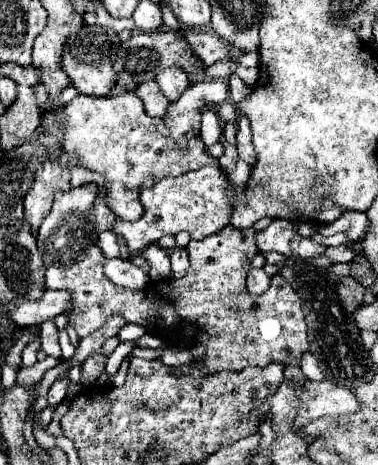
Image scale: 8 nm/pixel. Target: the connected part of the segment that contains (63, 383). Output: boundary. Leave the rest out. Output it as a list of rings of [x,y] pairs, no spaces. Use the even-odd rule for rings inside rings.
[[[58,378],[58,380],[52,384],[52,388],[50,388],[50,392],[48,392],[48,406],[50,406],[50,408],[58,406],[58,404],[66,398],[66,388],[68,388],[68,384],[70,384],[68,378]]]

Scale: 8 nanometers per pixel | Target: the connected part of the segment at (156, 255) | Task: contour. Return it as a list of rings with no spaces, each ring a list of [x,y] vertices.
[[[152,244],[146,250],[142,250],[140,256],[150,264],[150,276],[154,282],[170,278],[170,258],[168,258],[166,250]]]

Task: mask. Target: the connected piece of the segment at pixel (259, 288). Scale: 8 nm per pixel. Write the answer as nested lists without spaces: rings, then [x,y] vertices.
[[[256,268],[254,274],[246,278],[246,288],[248,288],[250,294],[262,294],[268,286],[270,286],[268,274],[262,268]]]

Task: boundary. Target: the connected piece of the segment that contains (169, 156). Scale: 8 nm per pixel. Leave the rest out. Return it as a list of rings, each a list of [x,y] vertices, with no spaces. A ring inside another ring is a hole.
[[[208,80],[194,84],[186,90],[186,94],[180,98],[180,102],[172,102],[168,106],[168,112],[164,118],[152,118],[144,112],[140,98],[134,92],[124,92],[120,96],[112,98],[94,98],[78,94],[72,102],[68,102],[64,108],[50,112],[42,118],[42,128],[48,132],[50,128],[58,126],[64,130],[64,136],[60,140],[62,152],[70,154],[76,160],[76,166],[94,170],[104,176],[104,184],[100,184],[100,192],[104,192],[104,200],[108,208],[122,220],[136,220],[144,212],[138,200],[140,186],[152,186],[152,182],[158,182],[166,176],[180,176],[184,172],[202,168],[202,166],[218,166],[218,160],[208,156],[204,150],[204,144],[200,140],[200,108],[208,102],[224,102],[228,100],[228,86],[222,84],[224,80]]]

